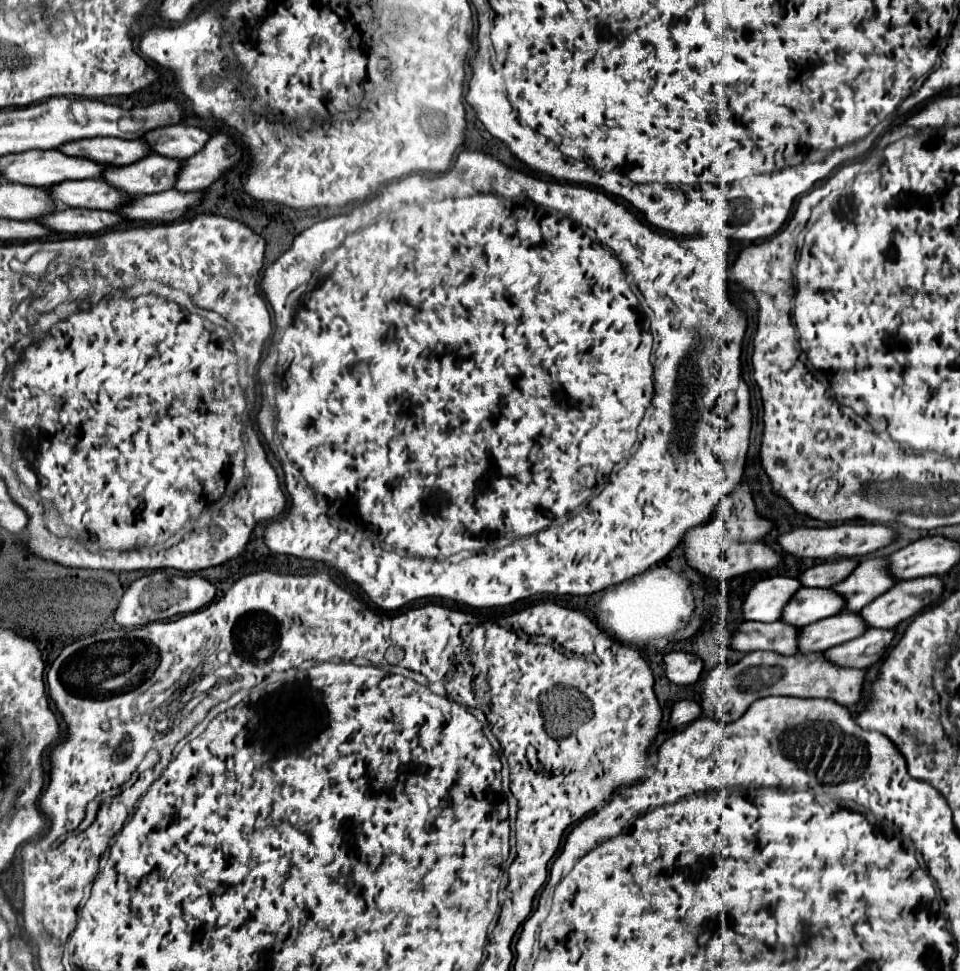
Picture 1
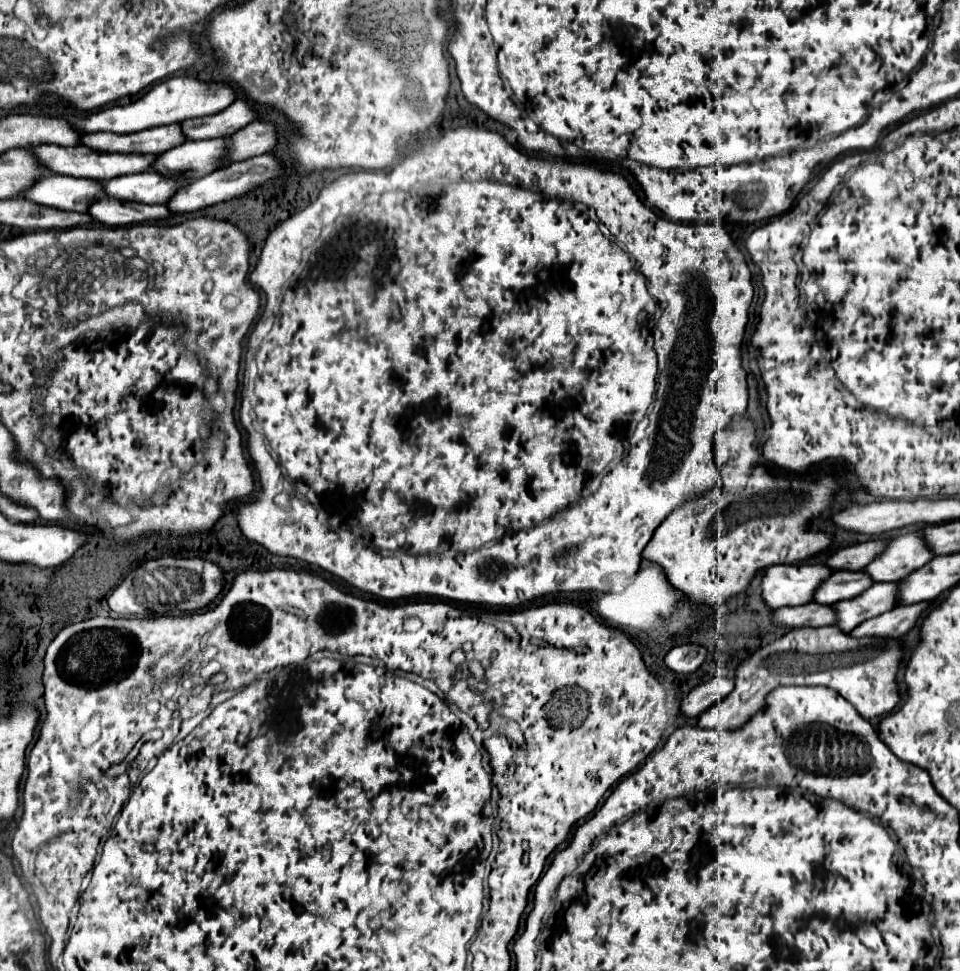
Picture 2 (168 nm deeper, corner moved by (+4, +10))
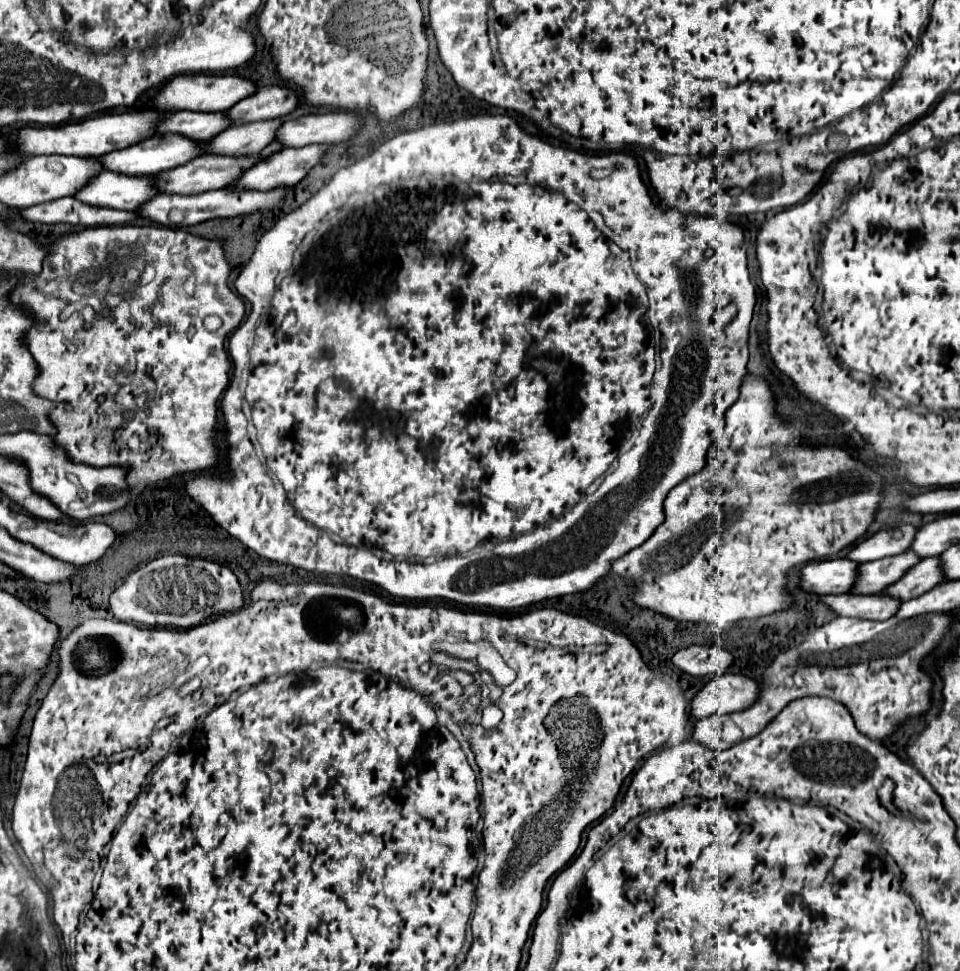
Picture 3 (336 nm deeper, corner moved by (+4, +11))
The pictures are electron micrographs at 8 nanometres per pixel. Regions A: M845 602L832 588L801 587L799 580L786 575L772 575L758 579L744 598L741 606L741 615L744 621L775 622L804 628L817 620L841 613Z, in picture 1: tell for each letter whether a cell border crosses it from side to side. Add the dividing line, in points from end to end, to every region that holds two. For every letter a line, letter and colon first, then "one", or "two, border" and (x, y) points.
A: two, border (800, 586), (782, 607), (779, 616), (780, 620)

